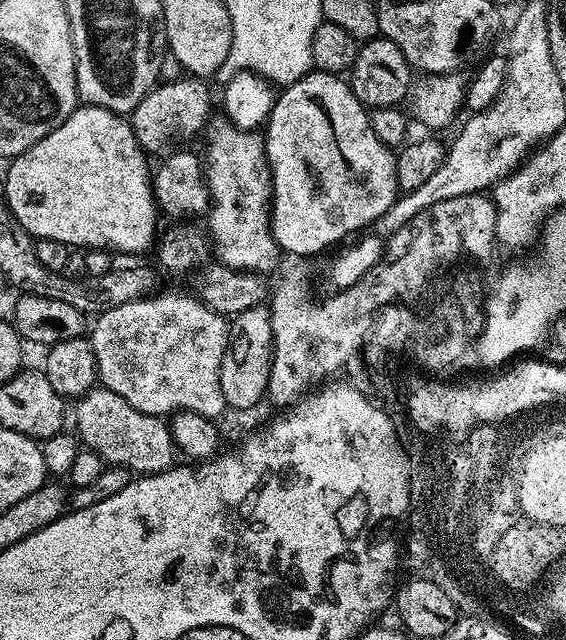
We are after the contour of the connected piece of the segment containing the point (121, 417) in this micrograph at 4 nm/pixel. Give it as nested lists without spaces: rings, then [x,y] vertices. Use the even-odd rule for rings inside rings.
[[[94,386],[86,396],[80,397],[76,401],[77,404],[77,428],[75,427],[76,435],[79,437],[80,443],[84,445],[84,447],[89,448],[95,454],[99,454],[102,456],[106,462],[106,465],[112,466],[114,468],[123,468],[126,472],[130,474],[140,474],[143,476],[154,476],[155,474],[159,474],[160,472],[166,472],[168,468],[174,467],[175,459],[173,460],[173,456],[176,457],[178,455],[178,450],[176,444],[173,442],[173,435],[169,432],[168,423],[160,416],[148,416],[147,414],[143,414],[139,410],[135,410],[131,406],[131,402],[127,402],[123,398],[119,398],[119,394],[115,394],[111,390],[107,390],[103,386]]]

